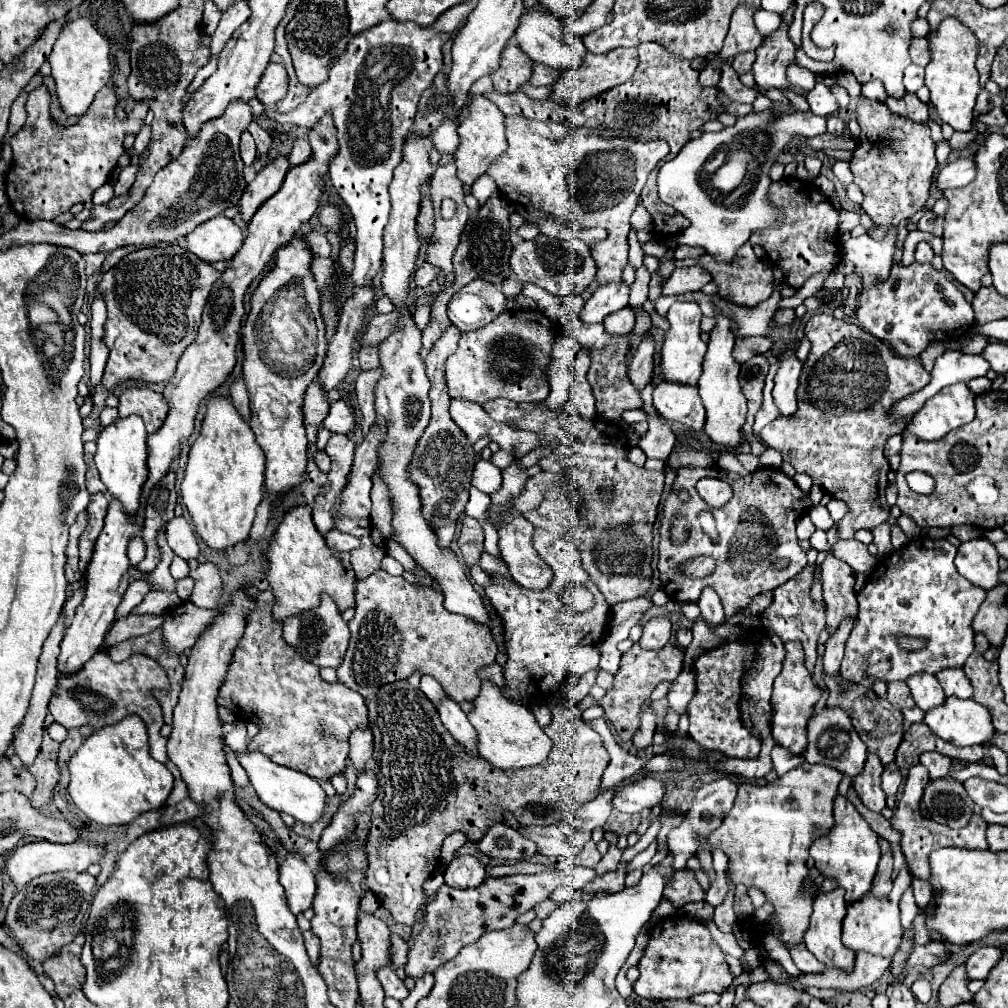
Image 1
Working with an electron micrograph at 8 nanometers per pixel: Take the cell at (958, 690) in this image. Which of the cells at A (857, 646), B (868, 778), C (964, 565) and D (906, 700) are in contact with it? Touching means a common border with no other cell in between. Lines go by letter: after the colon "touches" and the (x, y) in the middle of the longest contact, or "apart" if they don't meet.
A: touches (947, 668)
B: apart
C: apart
D: apart

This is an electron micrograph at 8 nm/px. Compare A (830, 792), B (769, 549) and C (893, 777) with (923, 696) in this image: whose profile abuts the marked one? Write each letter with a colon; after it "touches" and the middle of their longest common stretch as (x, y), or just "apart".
A: apart
B: apart
C: apart

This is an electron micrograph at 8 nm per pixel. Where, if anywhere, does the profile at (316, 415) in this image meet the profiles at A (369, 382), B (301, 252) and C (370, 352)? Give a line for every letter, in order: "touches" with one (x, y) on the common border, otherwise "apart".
A: apart
B: touches (303, 418)
C: apart

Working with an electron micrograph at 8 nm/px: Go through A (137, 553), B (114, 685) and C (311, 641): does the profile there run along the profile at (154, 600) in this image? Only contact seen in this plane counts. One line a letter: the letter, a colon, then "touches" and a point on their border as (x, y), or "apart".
A: apart
B: apart
C: apart

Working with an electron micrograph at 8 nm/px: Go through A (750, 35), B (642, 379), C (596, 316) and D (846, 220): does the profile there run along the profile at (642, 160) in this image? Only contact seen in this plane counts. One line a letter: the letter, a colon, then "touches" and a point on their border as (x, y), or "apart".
A: apart
B: apart
C: touches (601, 285)
D: apart

